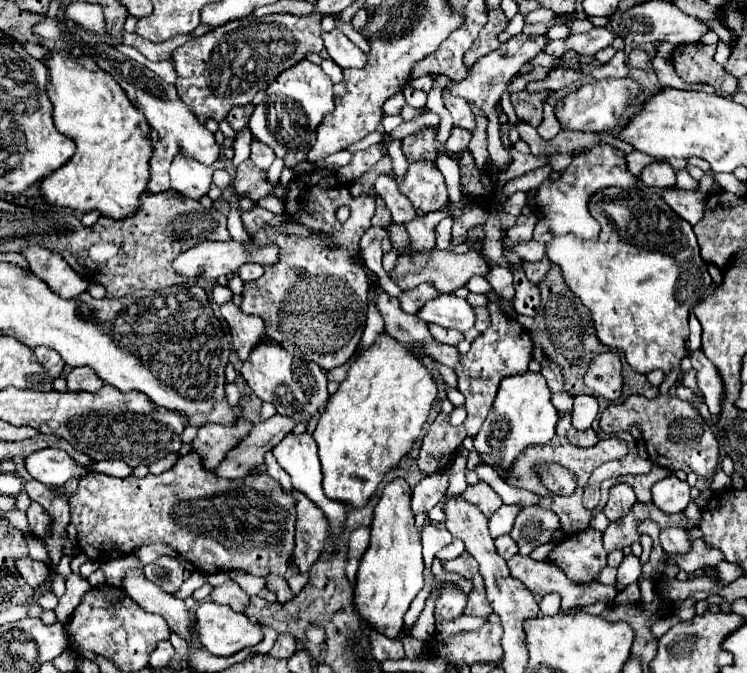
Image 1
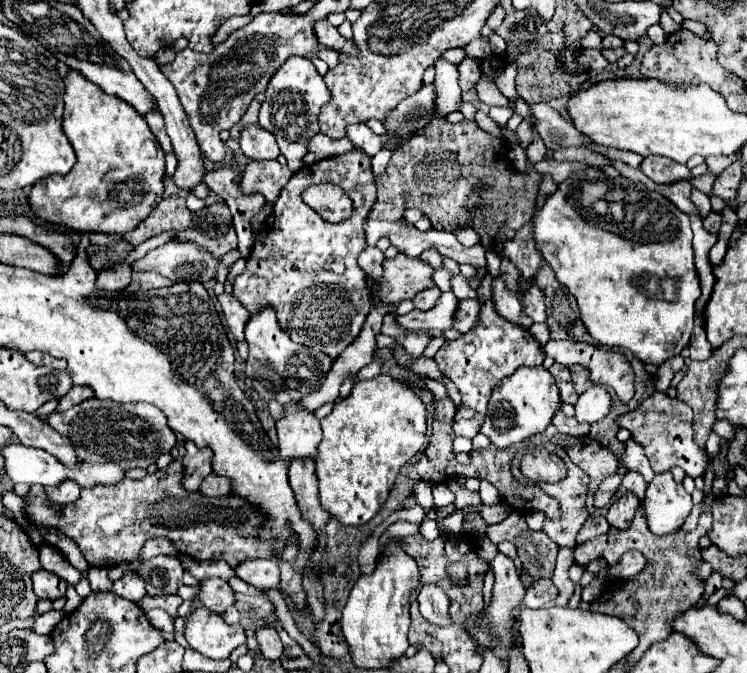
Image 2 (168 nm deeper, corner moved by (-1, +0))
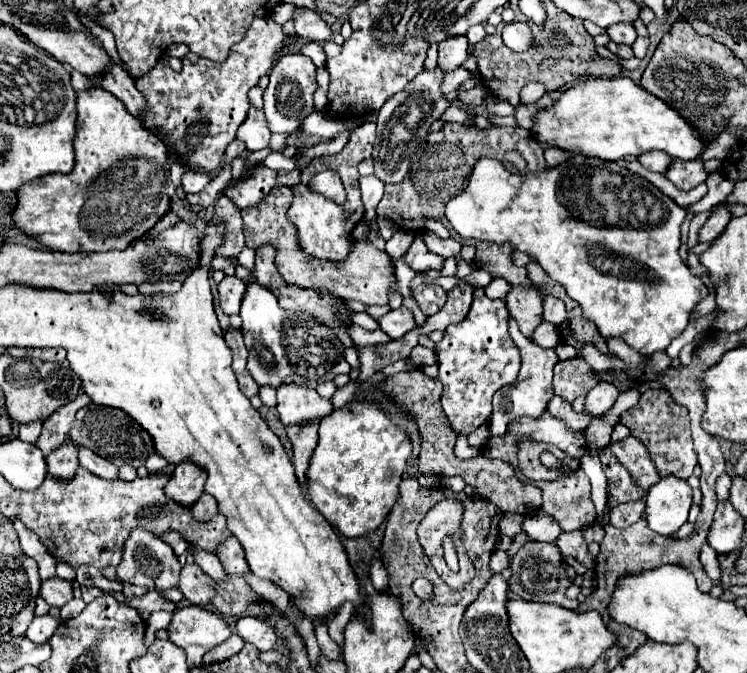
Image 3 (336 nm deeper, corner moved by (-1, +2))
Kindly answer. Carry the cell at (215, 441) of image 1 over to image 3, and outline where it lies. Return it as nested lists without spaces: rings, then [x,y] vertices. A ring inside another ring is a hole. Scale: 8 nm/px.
[[[184,460],[174,468],[174,474],[164,492],[166,496],[174,496],[174,500],[180,500],[184,504],[194,504],[204,490],[206,476],[208,472],[204,468],[196,466],[190,460]]]

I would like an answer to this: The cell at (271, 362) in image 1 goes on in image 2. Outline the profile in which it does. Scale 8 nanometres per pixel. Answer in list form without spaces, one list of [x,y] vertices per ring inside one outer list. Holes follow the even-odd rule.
[[[264,308],[252,314],[246,322],[244,334],[250,346],[244,372],[250,378],[252,388],[264,400],[278,400],[280,404],[286,404],[290,400],[304,398],[310,390],[314,390],[314,384],[322,384],[322,380],[334,364],[334,360],[328,358],[328,354],[320,354],[316,350],[308,350],[308,346],[292,342],[288,334],[280,330],[280,324],[276,322],[276,314],[272,308]]]

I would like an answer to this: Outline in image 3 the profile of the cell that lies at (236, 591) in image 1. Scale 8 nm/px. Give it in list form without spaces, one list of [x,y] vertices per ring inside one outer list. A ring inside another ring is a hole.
[[[186,564],[182,568],[180,584],[176,588],[182,590],[182,594],[186,596],[186,600],[190,600],[190,604],[200,604],[200,606],[208,606],[212,598],[218,594],[216,582],[196,564]]]

